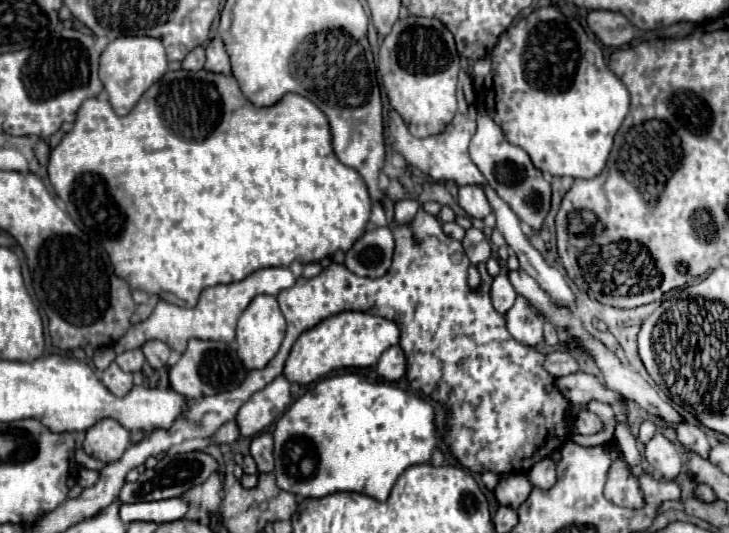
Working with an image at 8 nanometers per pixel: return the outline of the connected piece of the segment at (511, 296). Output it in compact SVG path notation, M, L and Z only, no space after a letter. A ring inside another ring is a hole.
M493 282L491 302L499 314L505 314L507 308L511 308L511 304L515 302L515 298L517 298L517 294L515 294L515 288L511 286L511 282Z

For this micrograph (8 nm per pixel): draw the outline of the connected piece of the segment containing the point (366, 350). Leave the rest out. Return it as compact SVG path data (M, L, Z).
M345 310L321 320L317 326L305 330L291 348L291 354L285 362L283 376L289 382L297 384L311 384L319 378L327 376L339 368L367 368L375 366L379 356L399 342L399 328L395 322L373 316L367 312L353 312Z

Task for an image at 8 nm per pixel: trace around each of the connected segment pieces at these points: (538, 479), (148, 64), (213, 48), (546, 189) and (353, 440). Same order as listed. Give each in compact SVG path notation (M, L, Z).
M543 458L539 460L531 472L529 472L529 482L537 488L543 488L543 490L549 490L555 482L557 482L557 476L555 476L555 462L551 458Z
M121 36L107 44L101 54L99 78L107 90L109 104L119 116L125 116L137 102L139 96L167 72L167 56L161 40L151 36Z
M215 36L207 48L207 62L205 62L205 68L209 72L221 72L221 74L231 74L231 64L229 64L229 56L225 52L225 46L223 46L223 40L221 36Z
M487 114L477 116L477 132L469 144L469 156L485 176L487 184L511 206L511 210L519 216L519 220L531 226L533 230L539 230L551 208L551 184L533 166L525 150L505 140L501 128Z
M337 374L337 376L329 376L329 378L323 378L315 384L315 388L311 388L309 392L305 392L299 400L295 400L289 410L277 420L275 424L275 432L273 432L273 438L275 438L275 476L277 476L277 486L281 490L287 490L287 492L293 492L293 494L301 494L303 498L323 498L323 496L329 496L333 492L361 492L361 494L367 494L379 502L385 502L389 498L389 492L395 484L395 480L399 478L399 474L413 466L413 464L425 464L431 460L433 456L433 450L435 450L435 444L437 444L437 426L435 426L435 408L419 398L417 394L409 392L409 390L403 390L396 384L388 382L369 382L367 378L359 376L359 374Z

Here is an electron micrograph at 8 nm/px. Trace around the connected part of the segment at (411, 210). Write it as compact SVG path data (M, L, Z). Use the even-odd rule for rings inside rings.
M399 200L395 204L395 220L397 222L407 222L411 220L411 216L415 216L415 212L419 210L419 202L417 200Z

